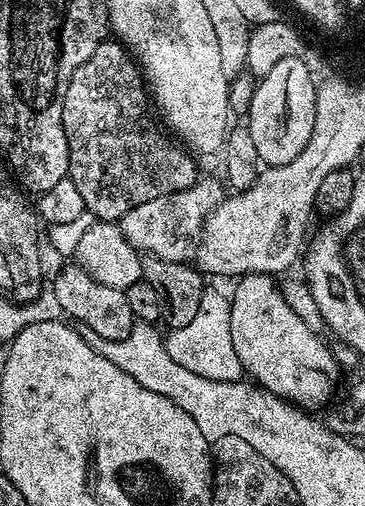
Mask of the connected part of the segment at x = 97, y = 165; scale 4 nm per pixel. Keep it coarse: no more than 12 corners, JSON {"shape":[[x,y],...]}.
{"shape":[[105,42],[69,78],[67,175],[96,221],[189,190],[196,157],[151,121]]}

